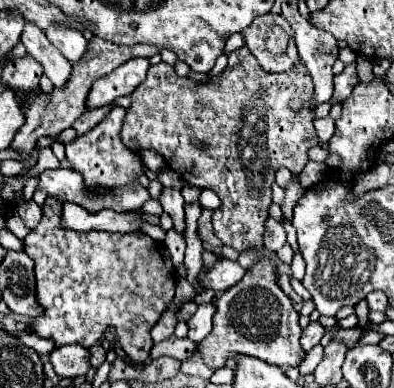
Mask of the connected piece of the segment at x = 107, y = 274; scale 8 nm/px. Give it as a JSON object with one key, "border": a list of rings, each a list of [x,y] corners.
{"border":[[[48,197],[44,203],[42,221],[36,229],[24,239],[26,255],[34,259],[34,275],[38,301],[44,307],[44,315],[36,317],[32,331],[44,339],[52,339],[56,345],[80,343],[92,347],[102,341],[104,333],[114,327],[120,343],[126,343],[126,355],[134,361],[146,361],[154,341],[150,339],[150,327],[158,323],[160,313],[166,303],[174,297],[174,265],[164,243],[150,239],[142,231],[134,233],[110,233],[110,231],[74,231],[66,229],[60,223],[60,205],[58,199]]]}

